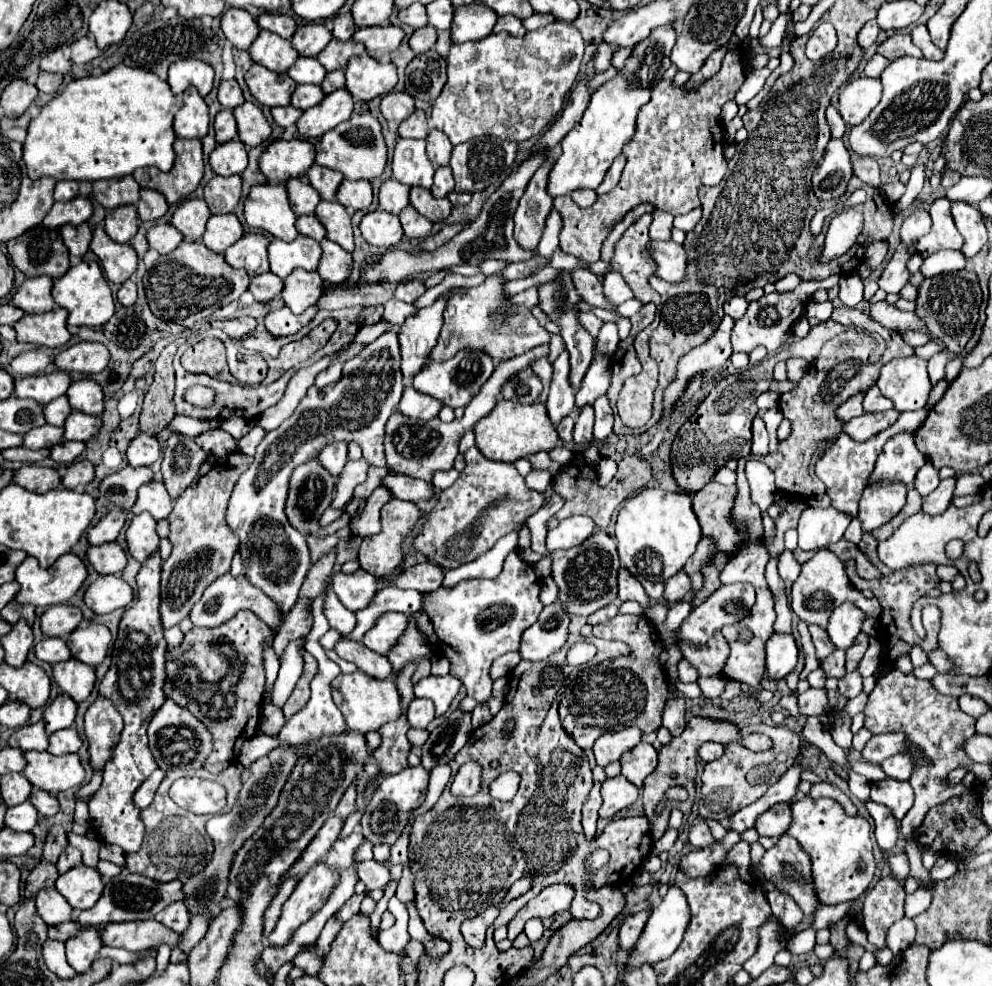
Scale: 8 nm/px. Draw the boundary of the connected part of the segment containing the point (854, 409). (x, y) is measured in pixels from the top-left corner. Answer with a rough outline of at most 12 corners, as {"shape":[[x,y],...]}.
{"shape":[[864,392],[854,394],[836,410],[836,416],[846,422],[864,414]]}

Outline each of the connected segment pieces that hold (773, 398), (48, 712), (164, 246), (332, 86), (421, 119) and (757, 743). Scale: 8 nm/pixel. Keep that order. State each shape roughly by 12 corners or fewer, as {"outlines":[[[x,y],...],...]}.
{"outlines":[[[772,390],[756,398],[760,412],[778,406],[778,394]],[[58,694],[44,710],[46,732],[70,728],[76,702]],[[172,224],[148,230],[148,244],[160,254],[172,252],[182,234]],[[328,72],[322,86],[324,94],[342,88],[344,72]],[[416,110],[400,124],[402,138],[426,138],[428,118]],[[764,734],[742,738],[752,752],[772,748],[772,740]]]}

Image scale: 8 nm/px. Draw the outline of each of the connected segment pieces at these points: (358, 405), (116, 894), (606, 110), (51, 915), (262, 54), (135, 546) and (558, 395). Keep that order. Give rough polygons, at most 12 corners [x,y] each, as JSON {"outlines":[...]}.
{"outlines":[[[386,332],[266,432],[226,524],[246,578],[292,610],[312,566],[284,514],[292,470],[334,440],[388,468],[402,390]],[[124,870],[80,924],[154,918],[182,900],[180,880]],[[654,28],[562,138],[548,192],[600,186],[670,68]],[[56,888],[36,892],[46,924],[72,920],[72,908]],[[260,30],[250,46],[254,62],[286,72],[298,58],[292,44]],[[148,512],[134,516],[126,530],[128,552],[146,562],[160,538]],[[568,352],[554,362],[546,412],[554,426],[574,408]]]}

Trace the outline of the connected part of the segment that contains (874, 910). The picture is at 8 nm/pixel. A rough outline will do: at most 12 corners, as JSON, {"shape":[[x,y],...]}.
{"shape":[[882,876],[864,900],[868,942],[886,948],[904,916],[904,884]]}

